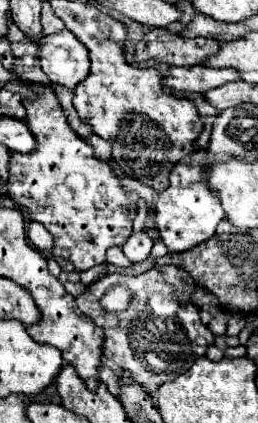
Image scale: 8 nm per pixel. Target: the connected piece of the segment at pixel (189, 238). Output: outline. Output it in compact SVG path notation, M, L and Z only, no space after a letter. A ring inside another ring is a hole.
M197 150L179 161L170 174L170 186L156 200L156 224L162 242L170 252L186 252L206 240L216 232L218 222L224 218L220 198L208 190L205 168L210 164L205 150Z

